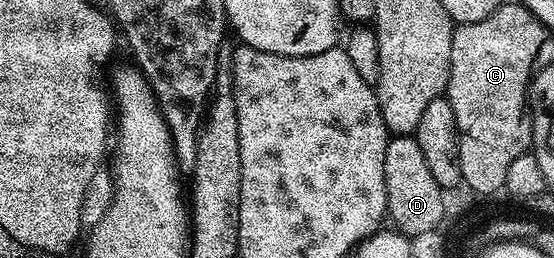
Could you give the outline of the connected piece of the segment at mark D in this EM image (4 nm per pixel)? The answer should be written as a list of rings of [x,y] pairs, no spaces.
[[[392,135],[389,136],[388,146],[386,147],[386,159],[382,163],[382,171],[386,179],[386,195],[388,196],[387,216],[392,217],[391,224],[399,232],[405,235],[415,235],[422,232],[435,230],[440,224],[439,221],[445,220],[445,214],[442,207],[443,189],[430,175],[430,167],[426,164],[426,159],[422,156],[422,147],[418,147],[415,136],[412,135]]]

